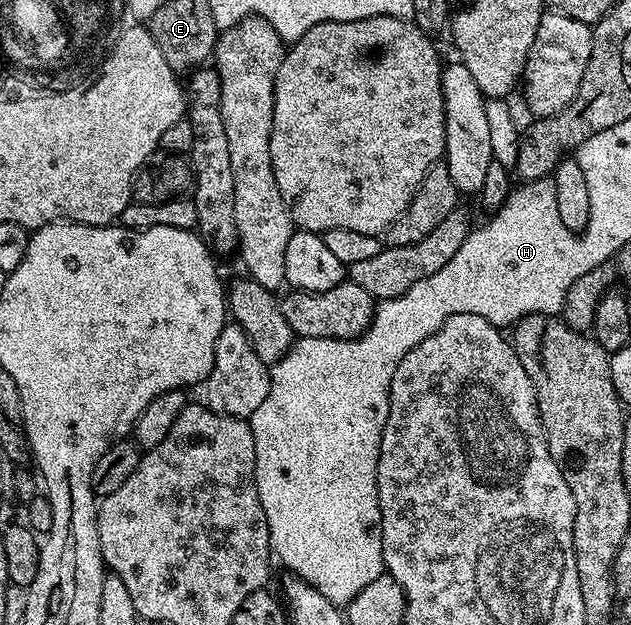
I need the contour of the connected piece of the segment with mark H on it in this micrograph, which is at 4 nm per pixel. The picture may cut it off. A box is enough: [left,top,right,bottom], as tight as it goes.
[249,178,601,606]

